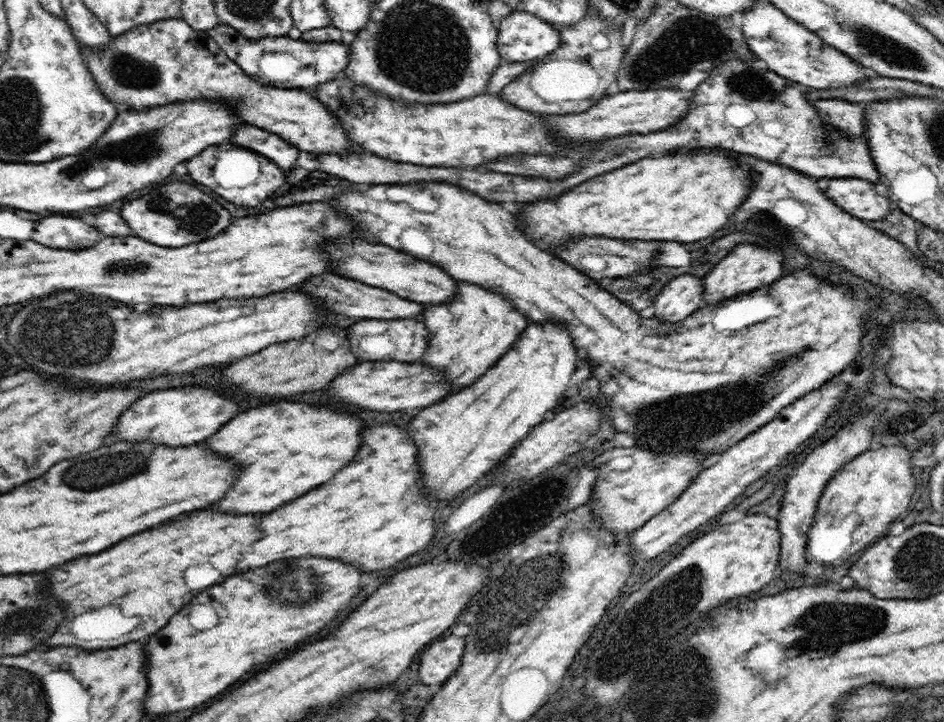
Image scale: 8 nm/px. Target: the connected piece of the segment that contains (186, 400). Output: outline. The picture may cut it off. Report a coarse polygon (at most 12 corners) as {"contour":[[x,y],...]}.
{"contour":[[208,388],[156,390],[108,442],[186,446],[210,438],[238,402]]}

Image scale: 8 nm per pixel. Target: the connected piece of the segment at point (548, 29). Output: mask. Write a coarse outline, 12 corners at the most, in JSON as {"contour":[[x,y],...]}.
{"contour":[[535,14],[501,20],[502,62],[536,62],[560,46],[560,31]]}

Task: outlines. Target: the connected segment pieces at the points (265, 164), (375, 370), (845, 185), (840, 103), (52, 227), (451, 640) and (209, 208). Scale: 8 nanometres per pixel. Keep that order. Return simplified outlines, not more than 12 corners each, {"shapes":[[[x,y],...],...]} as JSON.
{"shapes":[[[258,154],[260,174],[254,184],[232,184],[236,204],[264,202],[284,184],[284,172]],[[360,362],[330,386],[338,404],[396,412],[450,396],[438,370]],[[834,178],[826,194],[864,222],[890,214],[890,200],[860,178]],[[816,100],[820,118],[838,132],[862,138],[864,110],[848,100]],[[48,216],[36,242],[50,248],[92,248],[100,232],[80,218]],[[464,638],[432,644],[422,654],[421,681],[446,682],[460,666]],[[177,180],[126,202],[136,236],[168,248],[214,238],[232,222]]]}

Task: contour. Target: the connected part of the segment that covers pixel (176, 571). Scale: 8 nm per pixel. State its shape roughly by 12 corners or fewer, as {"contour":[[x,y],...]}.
{"contour":[[192,512],[48,572],[64,624],[118,604],[148,640],[190,602],[184,572],[222,578],[264,514]]}

